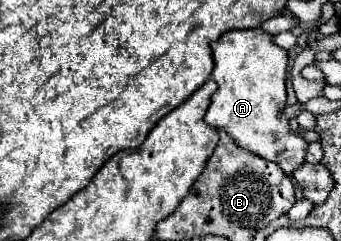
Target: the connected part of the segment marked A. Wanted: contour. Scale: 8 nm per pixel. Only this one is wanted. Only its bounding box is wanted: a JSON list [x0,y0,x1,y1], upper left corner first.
[205,28,309,176]

